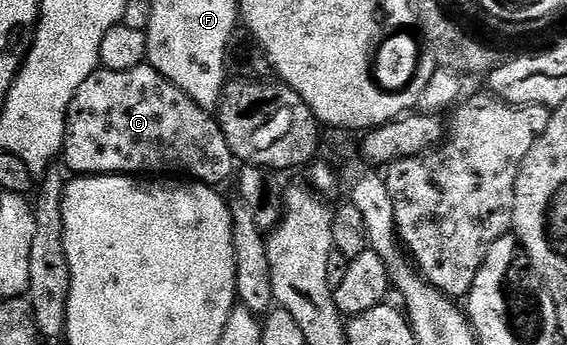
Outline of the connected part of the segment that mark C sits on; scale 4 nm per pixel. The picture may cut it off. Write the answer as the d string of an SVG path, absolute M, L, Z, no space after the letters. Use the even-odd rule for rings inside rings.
M148 63L131 67L131 71L98 68L75 91L63 165L73 175L182 173L182 178L214 187L221 187L235 173L235 158L216 116L183 95Z

